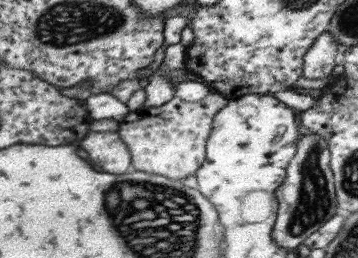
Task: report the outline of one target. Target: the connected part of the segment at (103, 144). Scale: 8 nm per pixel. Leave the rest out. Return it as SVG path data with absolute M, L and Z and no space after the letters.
M117 131L89 132L78 146L89 154L91 164L105 173L121 175L131 170L131 152Z

